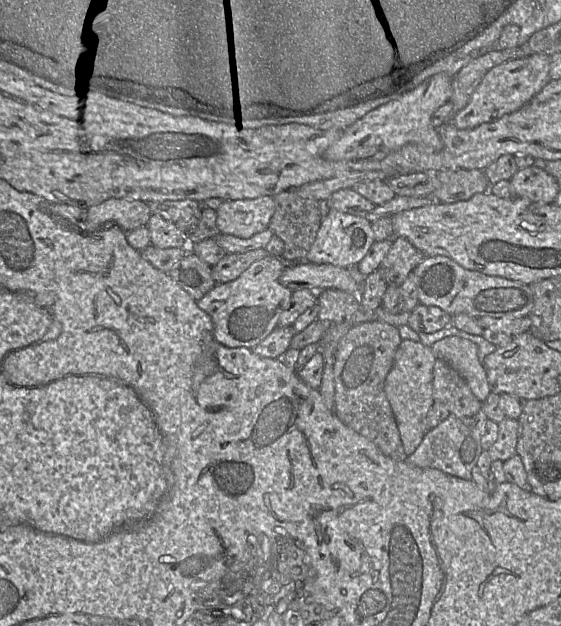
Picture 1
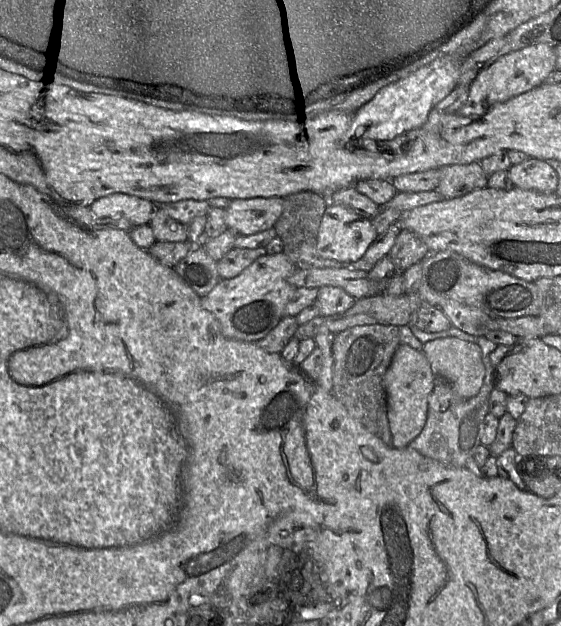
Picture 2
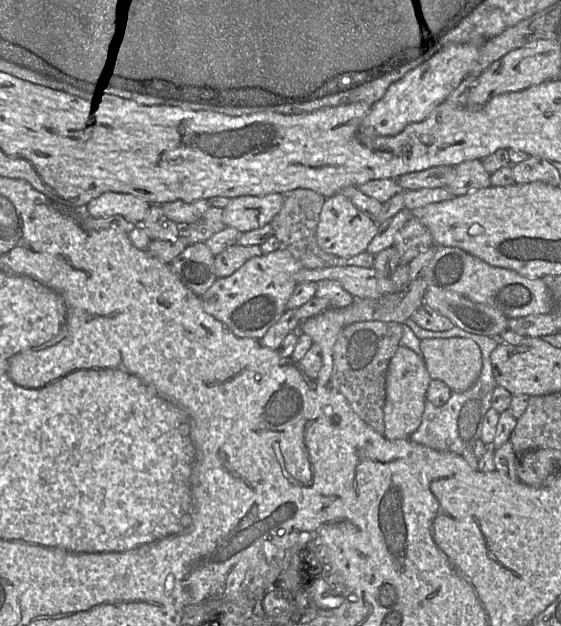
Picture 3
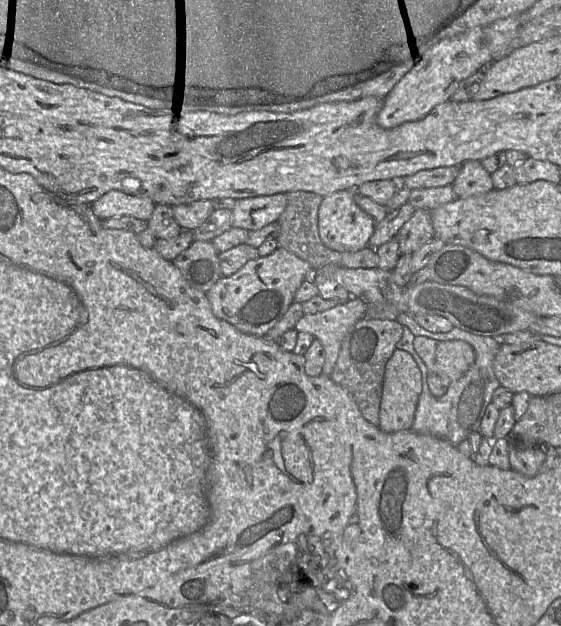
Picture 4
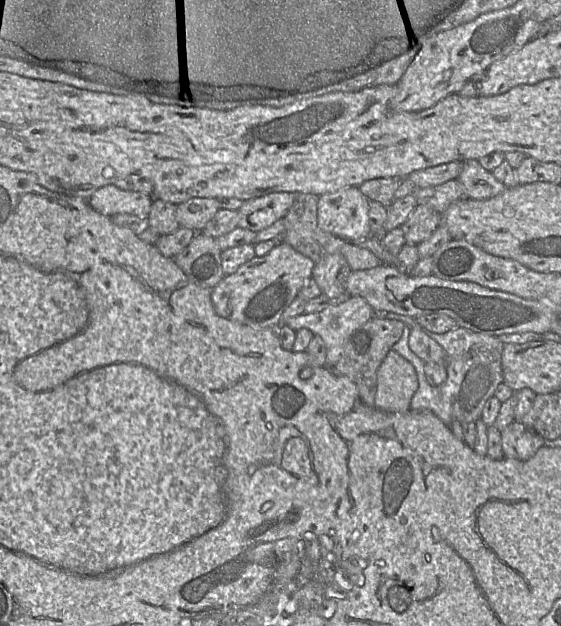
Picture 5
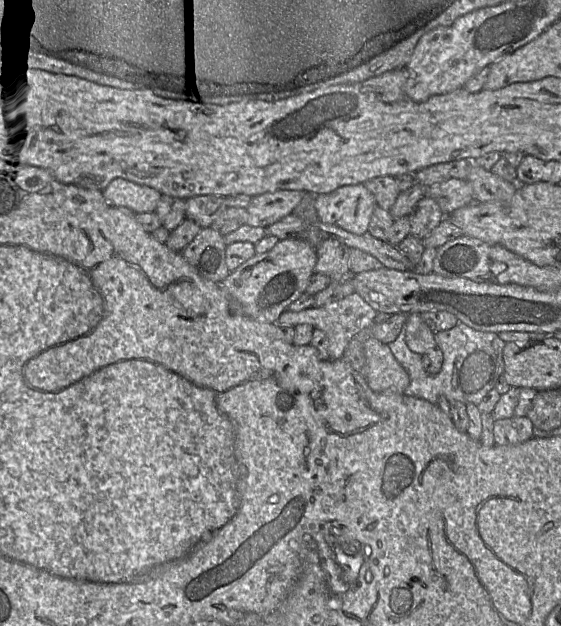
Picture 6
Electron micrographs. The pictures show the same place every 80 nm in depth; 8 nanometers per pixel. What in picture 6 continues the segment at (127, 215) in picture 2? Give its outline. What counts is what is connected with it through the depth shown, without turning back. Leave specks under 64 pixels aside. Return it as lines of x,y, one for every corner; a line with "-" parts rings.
125,178
113,179
102,194
109,204
126,207
135,213
155,211
161,196
156,189

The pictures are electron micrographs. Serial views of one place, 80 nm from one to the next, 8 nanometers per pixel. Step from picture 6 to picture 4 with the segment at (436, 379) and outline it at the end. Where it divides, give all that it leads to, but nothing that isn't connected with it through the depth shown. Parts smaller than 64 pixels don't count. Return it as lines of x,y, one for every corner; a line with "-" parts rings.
403,326
403,335
396,344
396,349
411,354
422,374
422,390
418,398
414,422
411,430
418,434
432,435
458,445
475,431
479,431
482,417
487,406
492,401
492,394
500,383
494,373
493,361
500,348
500,343
494,337
476,335
460,328
454,327
449,332
434,333
432,339
438,341
462,340
469,343
475,351
475,361
464,375
456,381
451,381
446,393
437,398
432,395
427,384
428,370
425,363
414,349
415,335

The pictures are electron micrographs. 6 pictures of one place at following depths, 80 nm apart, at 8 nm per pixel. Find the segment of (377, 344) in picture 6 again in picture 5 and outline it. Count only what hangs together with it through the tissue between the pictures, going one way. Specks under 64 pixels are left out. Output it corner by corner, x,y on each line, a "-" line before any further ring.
390,350
377,371
375,408
386,413
406,413
418,389
413,365

